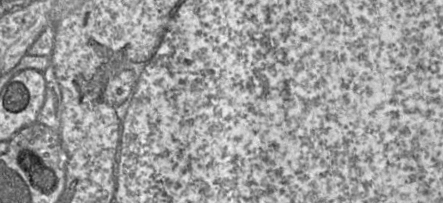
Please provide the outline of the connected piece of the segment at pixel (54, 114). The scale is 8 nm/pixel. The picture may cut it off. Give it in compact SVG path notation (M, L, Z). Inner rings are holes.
M51 64L42 73L46 80L46 95L44 104L37 117L37 123L60 131L62 112L61 89Z

